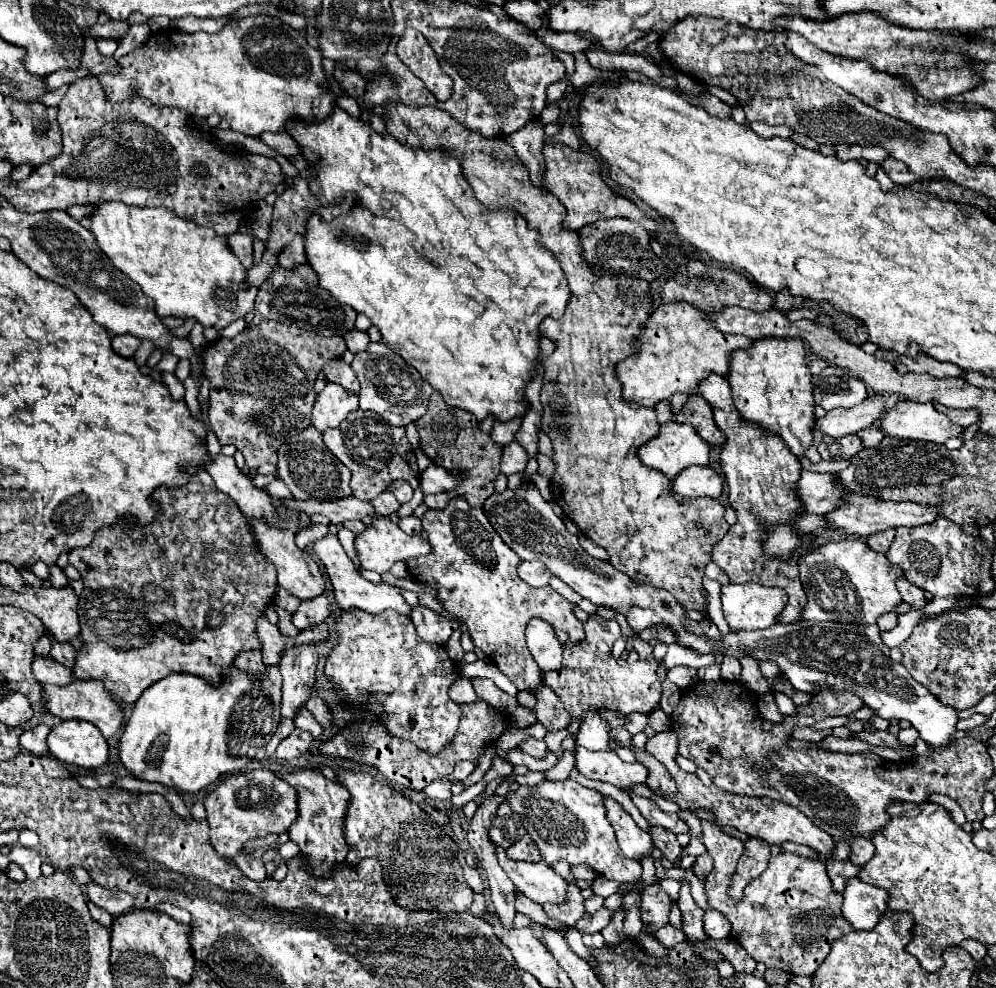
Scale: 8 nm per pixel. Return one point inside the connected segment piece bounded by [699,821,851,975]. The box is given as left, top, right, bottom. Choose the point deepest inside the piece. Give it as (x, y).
(793, 896)

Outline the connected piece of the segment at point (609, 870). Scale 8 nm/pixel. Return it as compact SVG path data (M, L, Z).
M573 779L565 781L541 781L539 785L519 785L517 791L507 795L507 803L515 813L521 815L525 831L533 837L547 865L557 861L567 861L569 865L585 863L593 867L599 875L621 883L619 891L627 893L623 905L627 907L623 933L635 939L643 931L643 921L639 917L639 893L643 885L635 885L641 879L641 863L621 855L615 839L615 831L605 817L603 795L595 789L583 787Z

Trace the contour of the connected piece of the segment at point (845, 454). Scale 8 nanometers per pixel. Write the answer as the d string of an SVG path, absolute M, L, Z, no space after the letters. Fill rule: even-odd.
M847 435L847 437L841 437L841 439L823 437L823 441L821 441L821 457L825 461L849 459L851 455L859 453L861 449L863 449L863 445L861 445L857 435Z

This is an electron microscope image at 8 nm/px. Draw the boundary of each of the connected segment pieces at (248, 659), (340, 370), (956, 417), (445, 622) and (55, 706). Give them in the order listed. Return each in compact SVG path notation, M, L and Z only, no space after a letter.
M241 651L235 657L239 669L247 669L253 677L265 677L265 667L261 661L261 651Z
M341 359L329 361L329 363L323 367L323 373L325 373L327 381L343 385L347 391L359 393L359 381L355 379L355 373L353 373L351 367L349 367L347 363L343 363Z
M937 403L937 407L953 421L953 423L957 423L957 425L961 425L961 427L967 427L967 425L973 425L975 423L975 411L957 411L957 409L947 409L947 407L943 407L943 405L939 405Z
M415 605L411 609L411 621L417 629L417 635L429 643L441 643L445 645L451 637L451 633L459 627L457 621L449 621L449 619L441 619L435 611L423 607L423 605Z
M73 681L69 683L67 687L57 687L57 685L43 685L43 697L45 697L45 705L47 709L61 717L63 721L65 719L81 719L81 721L89 721L93 723L101 733L103 737L115 737L119 733L119 729L123 727L123 717L125 717L125 711L123 711L123 705L119 701L113 699L113 695L105 689L103 683L99 681Z

